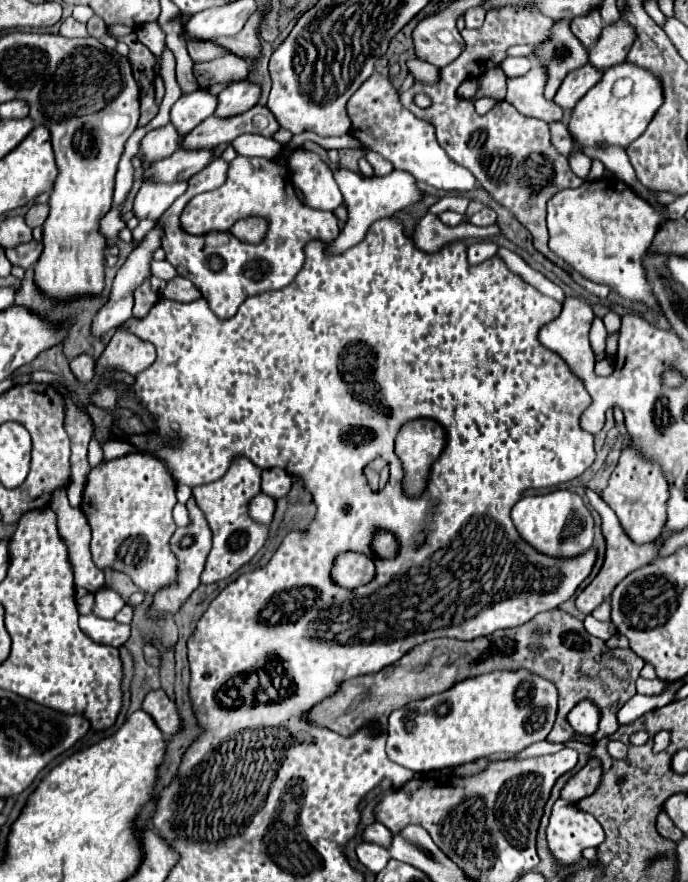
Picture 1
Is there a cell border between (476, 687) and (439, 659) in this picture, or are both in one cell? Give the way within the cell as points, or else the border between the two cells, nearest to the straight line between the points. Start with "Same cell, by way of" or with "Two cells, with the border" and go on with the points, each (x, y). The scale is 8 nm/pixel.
Two cells, with the border (439, 694), (452, 688), (454, 684), (462, 682), (462, 680), (475, 678), (498, 670)

